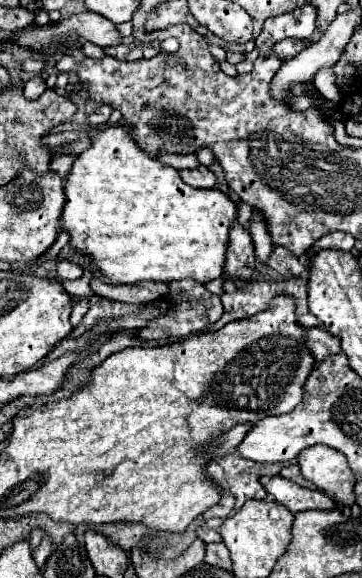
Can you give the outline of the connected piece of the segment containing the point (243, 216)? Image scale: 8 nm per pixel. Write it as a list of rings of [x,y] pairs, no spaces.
[[[237,200],[237,206],[239,206],[239,212],[237,212],[237,222],[239,222],[241,226],[249,228],[249,218],[251,218],[253,208],[251,208],[247,202],[241,202],[241,200]]]

